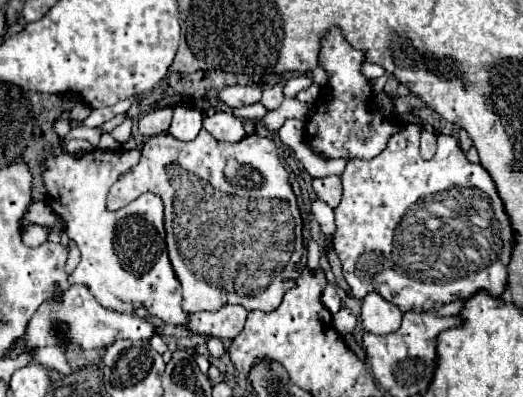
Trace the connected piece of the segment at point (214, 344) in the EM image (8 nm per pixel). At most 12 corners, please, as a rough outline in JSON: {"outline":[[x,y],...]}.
{"outline":[[216,337],[207,341],[211,357],[221,358],[226,354],[223,343]]}

